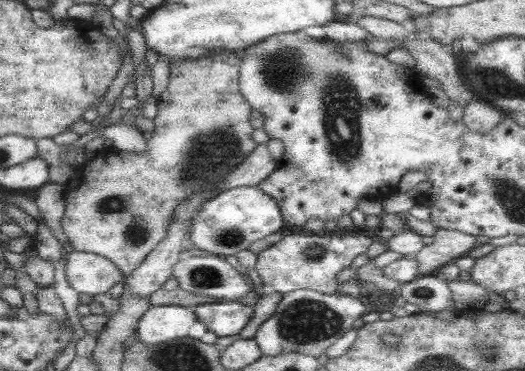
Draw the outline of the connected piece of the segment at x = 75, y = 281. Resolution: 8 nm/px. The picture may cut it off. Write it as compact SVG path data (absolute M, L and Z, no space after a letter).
M70 251L65 258L65 277L76 293L94 296L110 291L124 275L103 256Z

